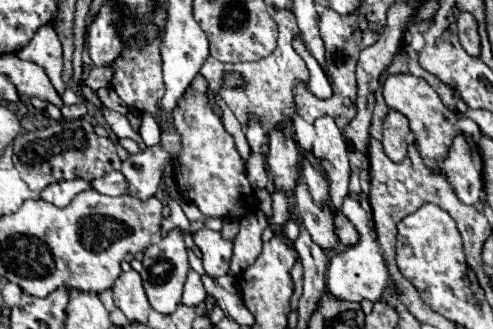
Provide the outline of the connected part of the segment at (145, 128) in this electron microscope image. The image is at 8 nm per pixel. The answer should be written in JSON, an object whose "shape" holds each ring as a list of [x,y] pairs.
{"shape":[[[143,114],[143,122],[141,122],[141,126],[139,126],[139,136],[143,138],[143,142],[145,142],[147,146],[157,146],[157,144],[161,144],[161,128],[159,128],[159,124],[155,122],[153,116]]]}

